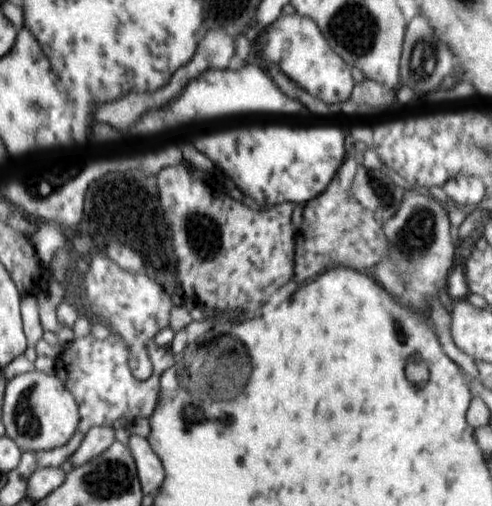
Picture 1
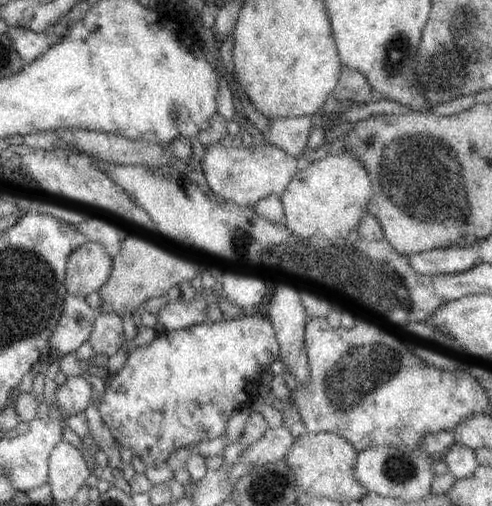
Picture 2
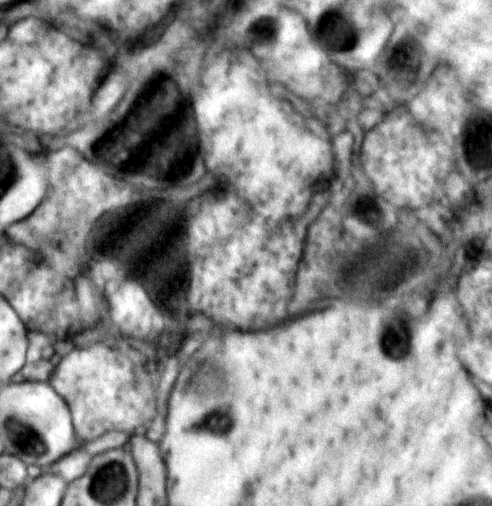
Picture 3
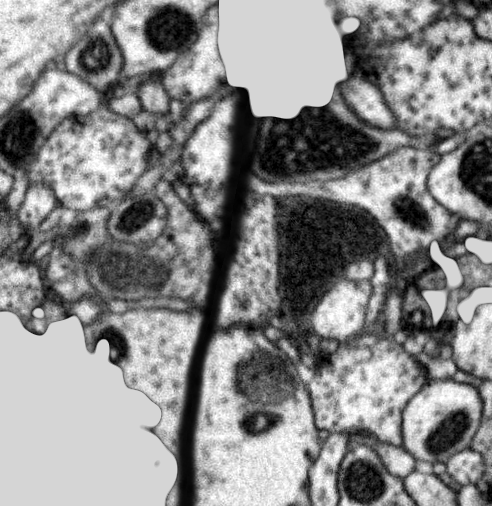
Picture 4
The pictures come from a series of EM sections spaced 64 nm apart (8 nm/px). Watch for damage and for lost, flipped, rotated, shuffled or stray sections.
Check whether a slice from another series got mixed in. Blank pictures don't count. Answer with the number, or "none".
2

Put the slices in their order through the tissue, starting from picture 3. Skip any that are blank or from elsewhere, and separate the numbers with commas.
3, 4, 1

